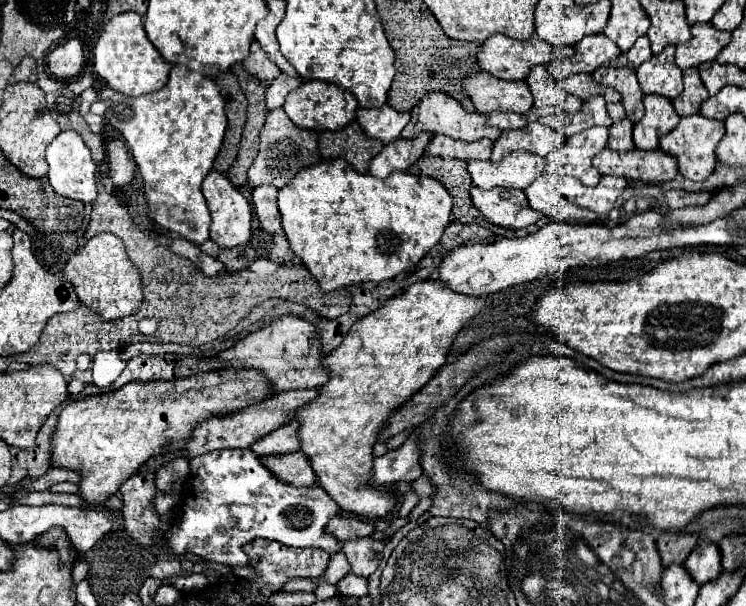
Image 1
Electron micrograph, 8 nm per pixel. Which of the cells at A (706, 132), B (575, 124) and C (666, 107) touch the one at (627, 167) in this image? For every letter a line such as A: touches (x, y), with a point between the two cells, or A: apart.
A: touches (672, 157)
B: apart
C: touches (647, 150)

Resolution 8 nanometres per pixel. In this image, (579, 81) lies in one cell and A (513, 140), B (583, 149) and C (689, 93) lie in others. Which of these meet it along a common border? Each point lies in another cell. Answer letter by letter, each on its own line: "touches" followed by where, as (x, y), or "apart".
A: apart
B: apart
C: apart

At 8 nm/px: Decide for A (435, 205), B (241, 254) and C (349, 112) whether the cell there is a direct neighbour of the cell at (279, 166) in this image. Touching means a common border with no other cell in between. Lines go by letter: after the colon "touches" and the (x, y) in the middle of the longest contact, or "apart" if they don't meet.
A: touches (298, 171)
B: apart
C: touches (294, 122)

